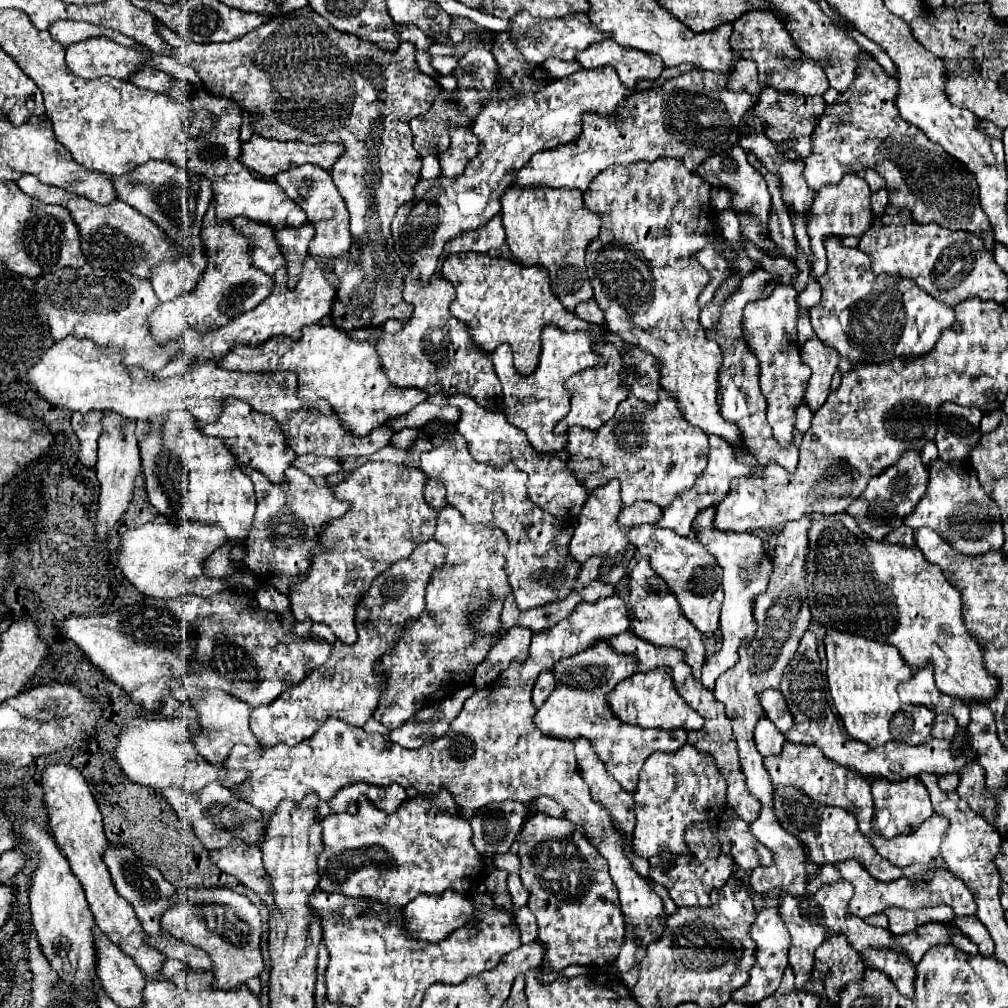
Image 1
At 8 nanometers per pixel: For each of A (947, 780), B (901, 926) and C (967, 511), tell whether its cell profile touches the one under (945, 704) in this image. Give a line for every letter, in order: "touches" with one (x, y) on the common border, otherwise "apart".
A: apart
B: apart
C: apart

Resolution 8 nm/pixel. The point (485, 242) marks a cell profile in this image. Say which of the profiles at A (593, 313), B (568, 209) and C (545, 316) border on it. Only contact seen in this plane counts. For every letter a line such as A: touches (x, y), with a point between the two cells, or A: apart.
A: apart
B: touches (504, 232)
C: touches (482, 253)

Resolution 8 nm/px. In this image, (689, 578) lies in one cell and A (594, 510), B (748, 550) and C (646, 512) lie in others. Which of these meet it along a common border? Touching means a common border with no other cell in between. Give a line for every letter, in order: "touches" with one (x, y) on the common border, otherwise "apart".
A: touches (631, 544)
B: touches (721, 578)
C: touches (641, 524)

